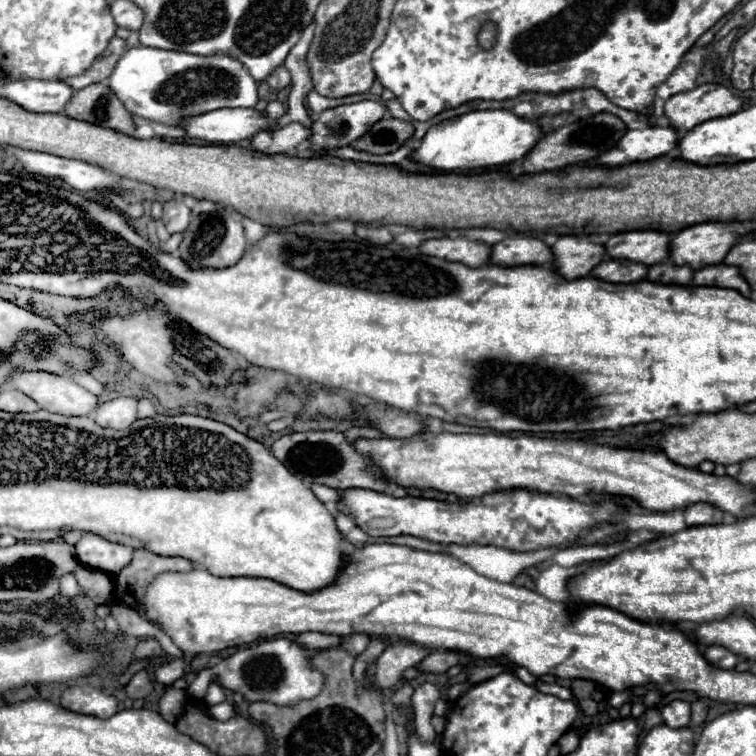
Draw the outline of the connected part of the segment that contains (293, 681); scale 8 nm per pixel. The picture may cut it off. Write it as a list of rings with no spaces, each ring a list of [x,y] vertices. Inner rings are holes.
[[[287,638],[261,640],[241,648],[227,660],[221,660],[213,672],[217,674],[221,686],[241,692],[247,700],[265,700],[279,706],[293,706],[301,700],[313,698],[323,688],[323,674],[311,670],[305,650]]]

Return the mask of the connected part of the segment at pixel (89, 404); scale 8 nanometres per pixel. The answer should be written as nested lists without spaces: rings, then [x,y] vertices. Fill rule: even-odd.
[[[15,372],[7,386],[33,398],[39,408],[63,416],[89,416],[99,406],[99,400],[71,378],[47,372]]]

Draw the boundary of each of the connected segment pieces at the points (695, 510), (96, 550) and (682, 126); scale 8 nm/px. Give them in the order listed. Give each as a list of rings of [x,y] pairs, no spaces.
[[[695,502],[683,510],[687,526],[701,526],[701,524],[721,524],[723,512],[717,506],[707,502]]]
[[[83,534],[75,548],[81,564],[95,570],[103,570],[107,574],[119,574],[119,570],[123,570],[131,562],[133,554],[133,548],[107,542],[95,534]]]
[[[707,82],[691,92],[669,98],[665,104],[665,116],[675,130],[689,132],[707,120],[731,116],[739,112],[745,104],[747,98],[735,94],[727,86]]]

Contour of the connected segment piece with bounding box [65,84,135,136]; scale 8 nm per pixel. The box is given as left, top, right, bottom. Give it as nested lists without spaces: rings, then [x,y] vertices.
[[[91,84],[83,90],[77,90],[71,102],[65,106],[65,114],[97,126],[113,128],[129,136],[135,134],[135,122],[131,114],[123,102],[115,98],[115,92],[107,84]]]

